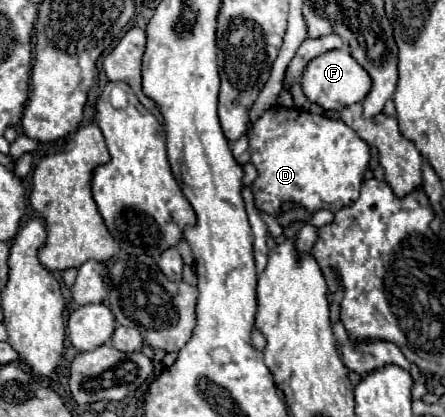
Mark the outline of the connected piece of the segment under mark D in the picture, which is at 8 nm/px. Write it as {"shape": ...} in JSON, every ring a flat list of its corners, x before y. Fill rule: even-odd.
{"shape":[[270,107,256,121,250,121,248,139,250,139,250,153,252,153,250,163,258,171,258,177,252,183,252,193,260,213,276,217,280,215,280,207,284,203,296,203,308,209,310,213,316,213,320,209,328,209,336,213,358,199,362,177,370,161,370,149,342,121,332,121,326,119,324,115,314,115,292,107]]}

